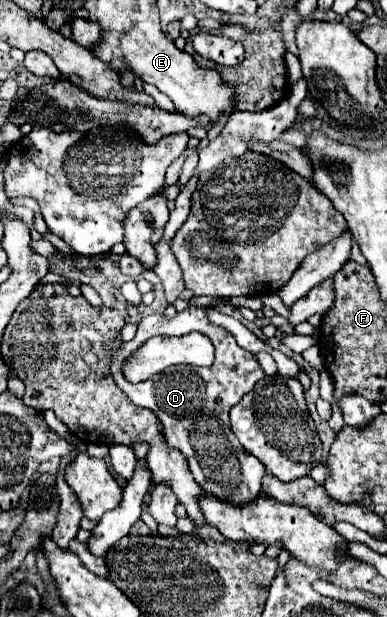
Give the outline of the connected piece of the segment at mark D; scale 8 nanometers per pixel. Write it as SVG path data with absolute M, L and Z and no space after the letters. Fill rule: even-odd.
M188 307L186 311L178 313L174 319L166 319L162 315L144 317L138 323L136 337L128 343L122 343L118 353L114 353L112 361L112 377L116 385L132 399L132 403L150 409L164 427L166 443L172 449L178 449L190 465L190 471L196 483L212 497L232 505L248 505L254 503L260 495L260 483L266 475L264 465L242 445L238 445L232 429L228 411L264 377L258 361L250 351L244 351L236 339L222 327L212 325L206 319L202 307ZM161 331L161 332L158 332ZM192 331L200 331L210 337L216 347L216 359L210 367L188 367L176 365L170 367L142 383L130 383L124 379L122 365L128 357L132 356L146 339L154 336L181 336Z

